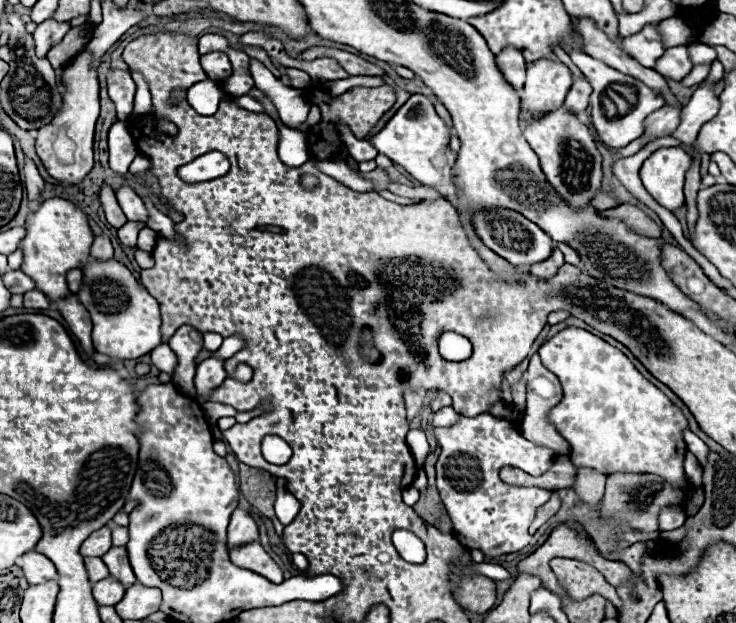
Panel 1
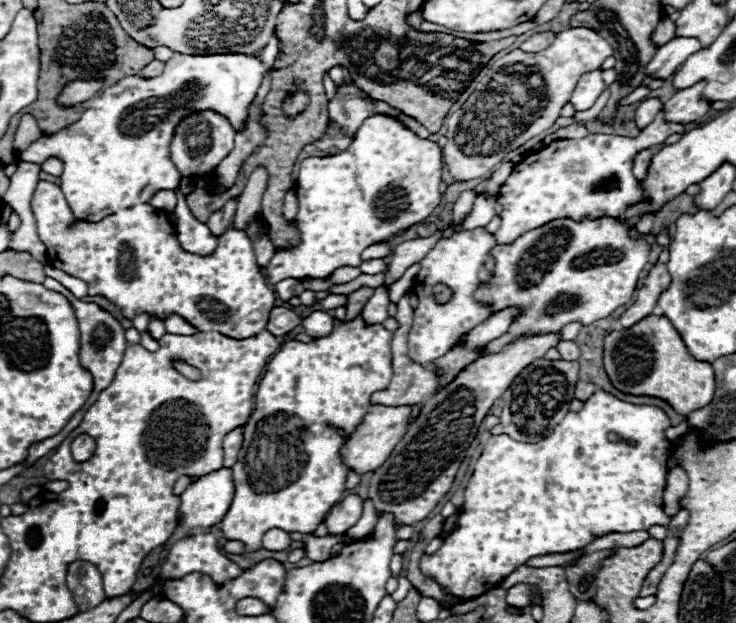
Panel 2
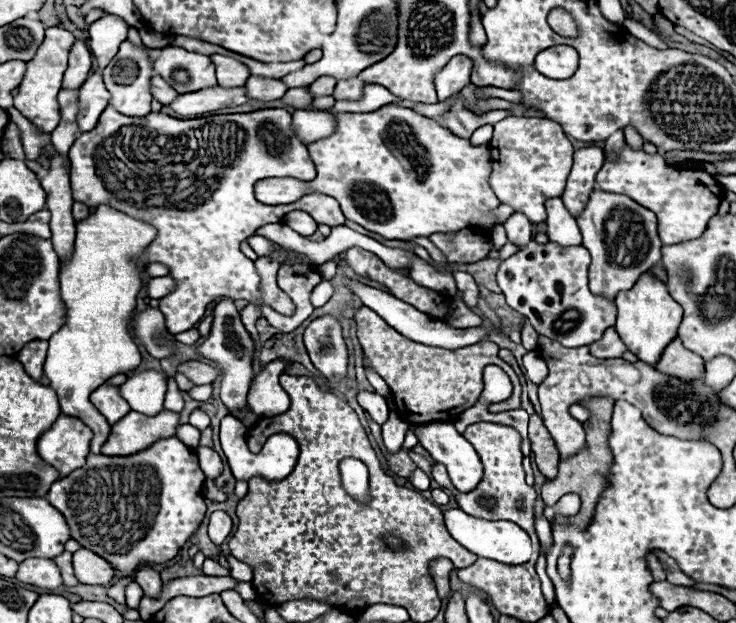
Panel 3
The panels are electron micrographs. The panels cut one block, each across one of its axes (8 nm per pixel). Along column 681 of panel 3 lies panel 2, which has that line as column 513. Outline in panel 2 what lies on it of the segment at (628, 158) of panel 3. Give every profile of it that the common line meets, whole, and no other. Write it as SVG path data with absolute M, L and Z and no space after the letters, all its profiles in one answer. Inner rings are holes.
M660 112L638 138L588 134L578 140L556 140L538 154L524 158L500 188L498 204L502 206L502 224L496 230L498 244L510 244L522 232L530 232L558 218L598 220L602 216L620 216L628 204L640 200L642 190L632 174L634 156L652 146L660 146L670 134L684 134L682 124L664 122Z

